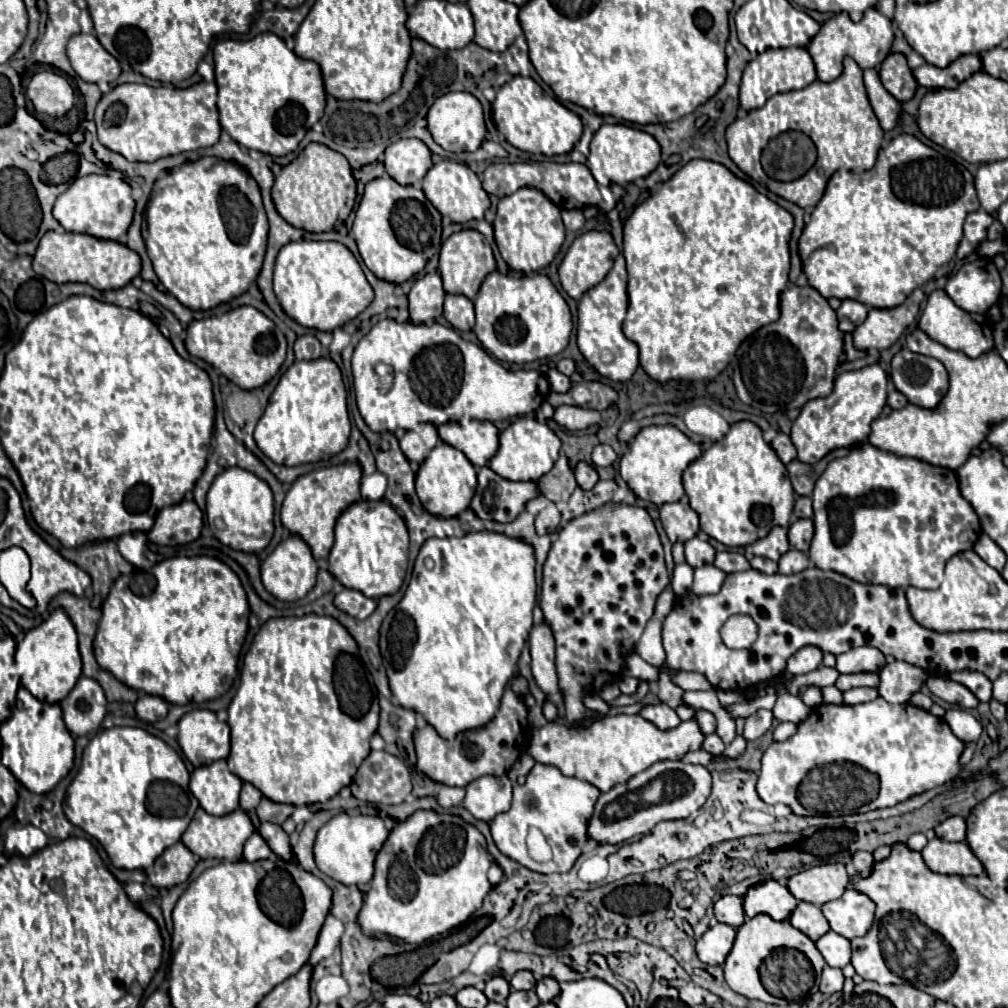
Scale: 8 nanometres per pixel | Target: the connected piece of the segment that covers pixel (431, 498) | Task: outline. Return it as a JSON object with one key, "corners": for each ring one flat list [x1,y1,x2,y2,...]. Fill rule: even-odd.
{"corners":[[440,442,428,458,420,464,420,470,416,474,416,494,422,500,424,508,436,516,458,516,470,506,470,500,474,496,476,488,476,468,474,464,460,452,458,448]]}

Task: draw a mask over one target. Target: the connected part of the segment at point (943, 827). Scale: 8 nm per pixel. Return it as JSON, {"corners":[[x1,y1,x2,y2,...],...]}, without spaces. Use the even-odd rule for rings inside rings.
{"corners":[[950,816,936,828,936,836,948,842,960,842,966,838,966,820,962,816]]}

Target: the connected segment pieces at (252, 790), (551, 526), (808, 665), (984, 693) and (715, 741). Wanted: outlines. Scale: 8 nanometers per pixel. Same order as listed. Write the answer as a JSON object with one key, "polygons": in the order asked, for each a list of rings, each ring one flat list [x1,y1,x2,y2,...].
{"polygons":[[[244,784,242,786,242,792,240,792,240,808,242,810,254,810,258,804,260,804,260,800,262,800,262,792,256,788,256,786,252,786,252,784]],[[550,502,538,516,536,516,536,532,544,534,544,532,554,532,560,526,560,510,556,508,554,502]],[[804,646,788,660,786,670,792,676,800,676,816,670,820,664,822,664,822,652,816,646]],[[956,670,956,672,950,672,950,678,964,684,970,692,974,692,978,696,980,702,988,702,992,696,990,678,986,678,986,674,982,674,978,670]],[[712,732,712,734,708,734,706,736,706,740,704,740,704,746,702,746,706,752,710,752,710,754,722,754,724,752,724,742,722,742,722,738,716,734,716,732]]]}

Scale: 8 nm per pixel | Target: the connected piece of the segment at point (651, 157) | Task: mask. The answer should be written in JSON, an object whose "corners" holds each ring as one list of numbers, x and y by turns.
{"corners":[[602,124,590,142,590,153,586,166,590,169,597,183,609,185,613,182,620,184,620,186,626,186,630,182,634,182,636,178,648,176,658,166,658,162,660,162,660,144,652,136,648,136,642,130,634,130,632,126,626,126,626,124]]}

